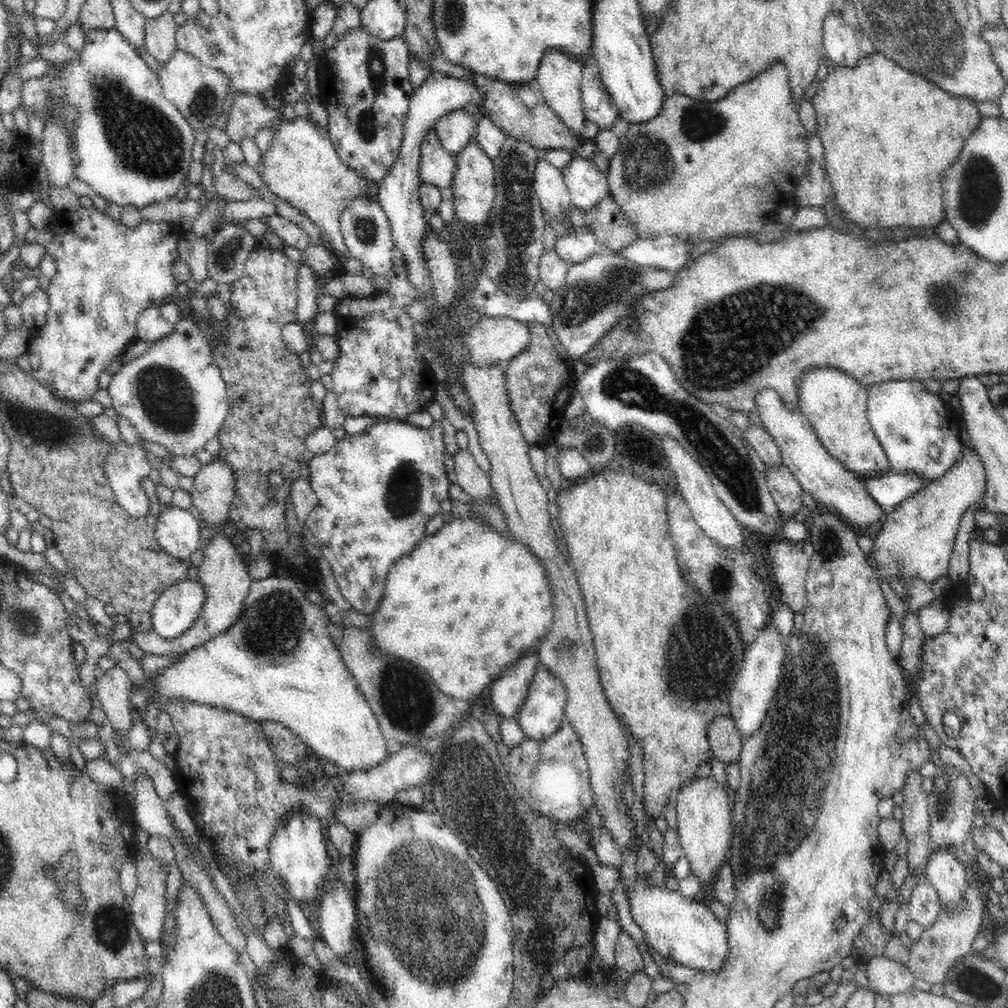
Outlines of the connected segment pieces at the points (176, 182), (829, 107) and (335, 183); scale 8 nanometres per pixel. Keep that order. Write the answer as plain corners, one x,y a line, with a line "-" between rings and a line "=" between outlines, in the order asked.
115,28
86,31
86,44
80,60
72,62
72,66
66,66
60,80
54,78
52,68
52,72
48,72
46,76
31,78
26,84
22,84
22,102
28,108
28,114
32,110
38,110
38,114
46,118
44,110
50,110
52,106
46,92
52,92
66,104
72,104
70,108
66,108
64,118
68,122
68,130
76,132
78,140
78,150
72,152
74,176
88,183
92,190
96,190
96,194
122,207
134,206
137,209
178,196
178,190
186,184
190,164
194,160
194,129
163,95
163,85
159,75
154,73
154,68
146,64
137,49
=
878,52
872,54
862,53
860,60
856,65
836,65
829,69
823,81
820,81
818,90
812,98
816,112
816,132
824,147
823,156
824,168
827,174
827,180
830,184
830,196
836,200
838,211
842,211
848,219
856,221
860,225
866,225
868,232
874,239
884,239
877,232
878,227
895,227
902,225
903,228
924,228
924,230
933,231
937,225
945,220
943,207
943,176
947,170
956,162
958,155
963,149
964,143
979,125
982,116
979,114
976,102
970,97
955,96
952,93
944,92
939,85
934,84
926,77
912,74
912,70
906,69
903,65
896,64
887,56
=
294,119
280,122
274,134
272,148
264,154
262,181
274,195
288,201
302,211
314,224
320,226
322,236
338,258
350,257
350,251
340,231
340,214
350,200
378,196
379,187
365,182
352,168
342,162
328,129
309,120

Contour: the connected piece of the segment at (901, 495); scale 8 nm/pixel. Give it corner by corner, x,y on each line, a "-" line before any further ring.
883,469
871,475
856,475
856,478
866,494
872,496
886,514
929,483
923,482
915,474
902,475
892,470
883,472

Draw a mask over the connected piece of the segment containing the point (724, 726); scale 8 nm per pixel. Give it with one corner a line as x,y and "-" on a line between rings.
731,716
712,719
707,726
707,739
714,757
725,766
739,760
743,740

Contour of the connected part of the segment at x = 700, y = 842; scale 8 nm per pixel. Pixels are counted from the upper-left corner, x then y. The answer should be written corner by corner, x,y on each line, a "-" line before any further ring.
713,776
694,777
684,781
678,794
678,828
680,845
684,857
690,863
692,875
698,877
701,886
715,880
718,870
726,864
728,846
732,841
732,820
730,820
730,791
718,783

